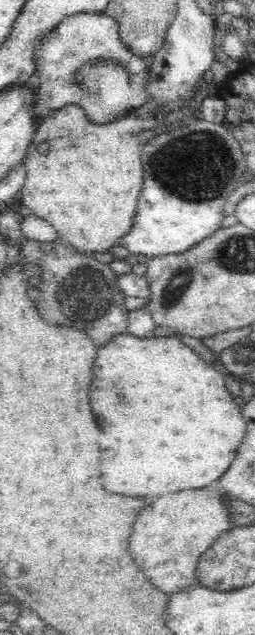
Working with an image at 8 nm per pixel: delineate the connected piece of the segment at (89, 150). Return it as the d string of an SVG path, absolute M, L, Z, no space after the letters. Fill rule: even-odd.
M68 105L53 115L47 116L37 126L33 140L28 146L24 158L26 168L26 182L18 195L24 210L46 220L75 250L90 254L92 252L107 252L111 246L121 244L121 236L125 236L135 218L137 198L143 186L143 170L141 170L141 149L137 137L147 129L158 126L153 118L139 117L138 113L127 114L107 124L93 124L85 115L85 111L77 105ZM127 140L129 154L125 158L121 154L121 146ZM49 146L47 154L41 154L41 148Z

